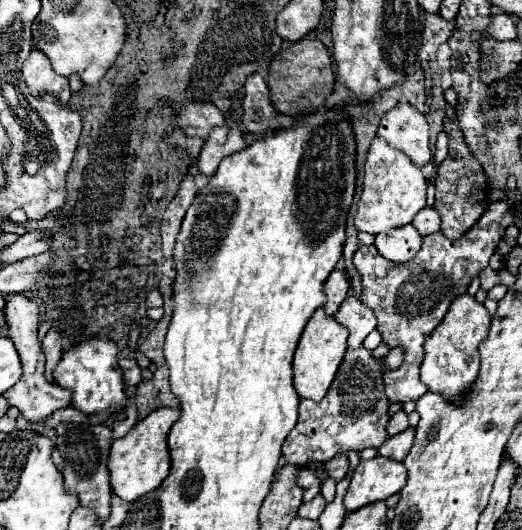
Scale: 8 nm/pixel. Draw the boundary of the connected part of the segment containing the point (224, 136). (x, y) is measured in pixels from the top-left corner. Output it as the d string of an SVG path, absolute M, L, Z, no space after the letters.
M231 114L227 116L227 128L213 128L211 136L207 136L207 140L203 142L201 154L199 154L199 170L207 176L213 176L219 162L225 156L231 156L237 150L245 148L241 130L237 126L237 122L231 118Z

